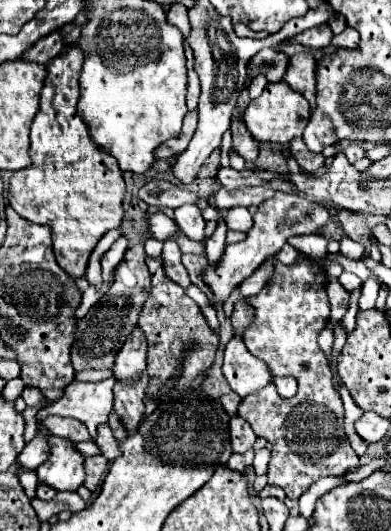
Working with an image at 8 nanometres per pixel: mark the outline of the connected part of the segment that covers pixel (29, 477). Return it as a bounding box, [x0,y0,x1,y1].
[17,470,37,500]

